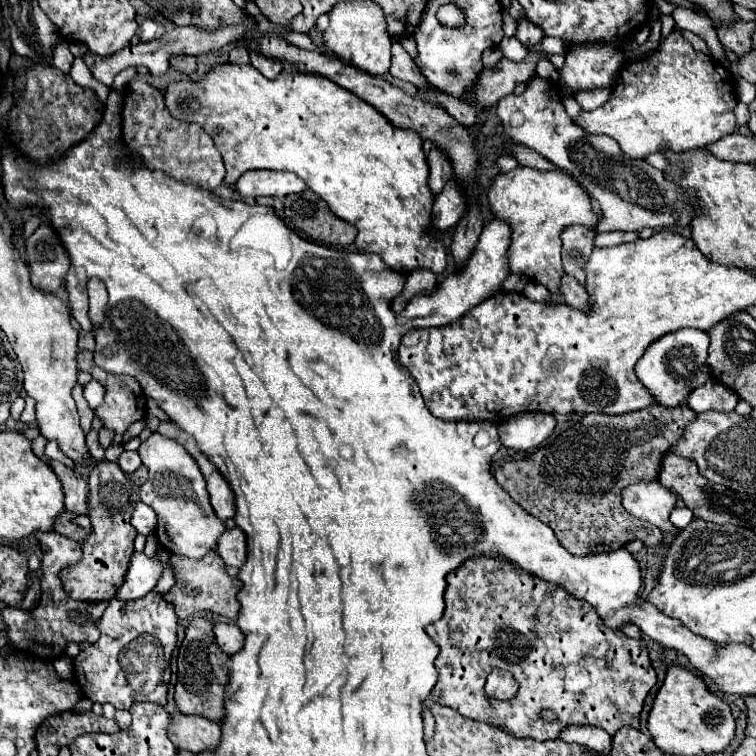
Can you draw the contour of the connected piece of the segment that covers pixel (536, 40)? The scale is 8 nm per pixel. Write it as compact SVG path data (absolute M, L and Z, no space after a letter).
M522 18L518 22L518 32L516 32L516 38L526 46L526 48L532 48L534 44L540 44L542 38L544 38L544 32L540 28L536 28L536 24L532 24L530 20Z

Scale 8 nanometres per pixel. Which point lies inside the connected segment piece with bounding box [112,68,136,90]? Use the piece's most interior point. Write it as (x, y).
(123, 78)

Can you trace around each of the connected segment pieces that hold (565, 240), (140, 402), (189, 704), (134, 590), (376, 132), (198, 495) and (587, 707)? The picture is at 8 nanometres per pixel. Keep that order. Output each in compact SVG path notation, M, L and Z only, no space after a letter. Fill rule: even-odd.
M580 224L564 228L560 234L564 270L570 276L574 276L580 284L584 284L582 268L594 250L594 236L596 236L596 228L586 228Z
M78 352L76 364L80 370L90 372L92 378L106 388L104 402L94 410L94 414L104 422L106 428L116 432L116 438L122 438L126 428L136 420L142 420L146 414L146 398L140 384L136 384L136 380L130 376L106 374L102 368L96 368L92 352Z
M194 618L186 628L186 638L178 652L178 682L174 686L174 702L182 714L200 714L212 722L220 722L224 716L224 684L228 682L226 668L228 654L214 644L212 622L206 618Z
M164 550L160 554L160 560L152 560L142 552L134 552L128 572L124 576L124 584L118 588L116 598L128 602L146 596L158 584L158 578L162 574L162 564L168 564L168 556L170 554Z
M226 62L214 66L200 82L170 82L164 90L164 102L176 120L200 124L214 140L226 166L226 186L234 186L246 170L264 168L294 172L312 192L326 200L332 214L358 228L354 242L358 250L378 254L388 268L402 274L412 272L414 268L428 268L434 274L442 274L446 270L447 252L444 246L426 234L426 226L432 216L426 208L432 208L434 196L428 188L428 164L422 140L416 132L392 128L392 124L388 124L376 108L364 104L364 100L356 98L352 92L320 74L282 70L274 80L268 80L250 64Z
M154 432L138 448L138 454L148 466L148 480L140 486L140 500L148 504L156 516L156 538L172 554L182 554L186 558L200 558L208 550L216 548L216 540L226 530L224 522L212 512L208 504L208 492L204 488L204 478L198 464L178 442Z
M478 554L446 576L444 602L444 616L426 626L426 634L440 646L440 654L436 658L436 670L440 676L430 694L430 698L440 706L456 708L462 716L484 720L512 736L534 740L552 740L560 734L560 728L572 724L598 726L610 736L614 736L622 726L640 726L644 698L656 684L656 672L650 664L646 642L604 628L604 624L600 624L600 616L596 616L584 600L568 596L564 588L556 588L556 584L548 584L524 572L518 564ZM492 668L506 670L516 678L518 694L514 698L494 700L484 692L484 684ZM542 710L552 710L556 714L556 722L542 720Z

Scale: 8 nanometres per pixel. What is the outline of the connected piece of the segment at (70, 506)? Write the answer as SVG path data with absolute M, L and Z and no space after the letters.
M48 460L50 468L54 470L54 474L58 476L58 480L62 482L62 492L64 492L64 506L70 512L80 512L86 514L86 498L88 498L88 484L86 480L76 472L76 470L68 470L64 464L56 462L56 460Z

